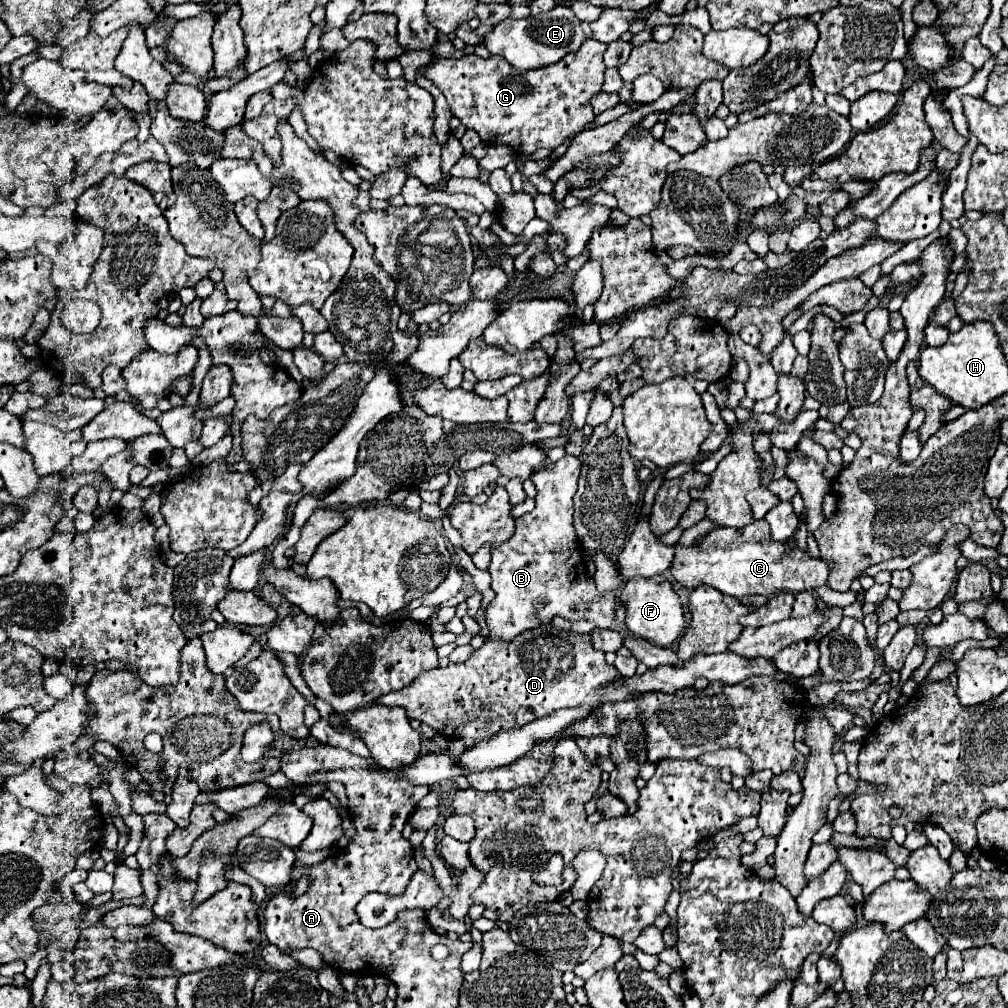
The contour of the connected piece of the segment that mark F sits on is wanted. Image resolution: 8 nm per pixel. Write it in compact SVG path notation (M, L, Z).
M664 575L656 577L632 577L620 597L618 603L626 607L626 627L640 639L646 639L658 647L668 647L672 645L686 629L684 629L684 609L680 605L678 595L674 593L672 585L664 579Z

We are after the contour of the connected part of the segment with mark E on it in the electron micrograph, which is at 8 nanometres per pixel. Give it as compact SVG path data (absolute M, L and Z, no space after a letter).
M558 5L538 17L526 17L518 21L504 19L494 27L492 33L486 35L486 47L490 53L506 59L516 69L542 69L550 63L558 63L558 59L564 59L570 51L578 51L582 39L586 39L582 23L576 19L570 7Z

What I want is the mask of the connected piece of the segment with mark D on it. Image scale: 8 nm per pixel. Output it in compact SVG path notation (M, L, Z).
M536 627L520 633L510 643L498 643L498 639L486 639L480 649L466 663L450 663L446 669L434 669L418 675L410 687L404 687L398 693L384 695L376 703L386 707L404 707L408 719L418 719L420 723L430 725L440 735L448 739L462 739L466 747L482 739L490 739L496 731L522 727L534 719L554 713L558 707L578 707L586 697L586 691L610 685L620 679L620 673L606 663L604 653L596 651L590 643L590 635L578 635L564 629Z

